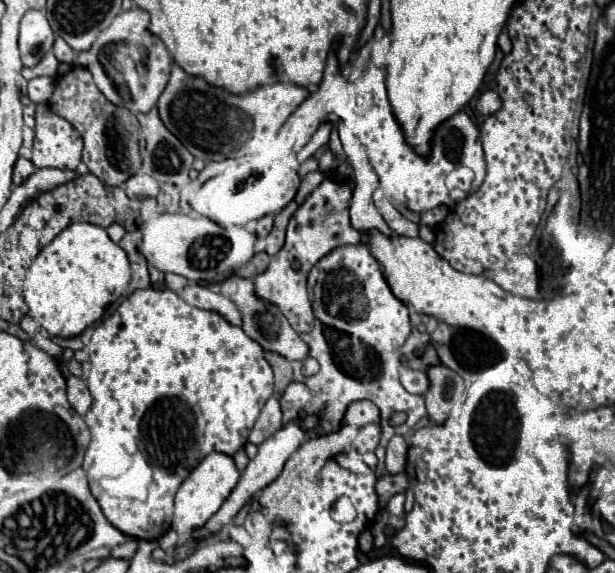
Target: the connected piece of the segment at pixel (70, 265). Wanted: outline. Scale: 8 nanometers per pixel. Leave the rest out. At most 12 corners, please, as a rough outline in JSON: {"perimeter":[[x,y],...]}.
{"perimeter":[[72,223],[32,261],[30,315],[76,337],[126,291],[104,227]]}

